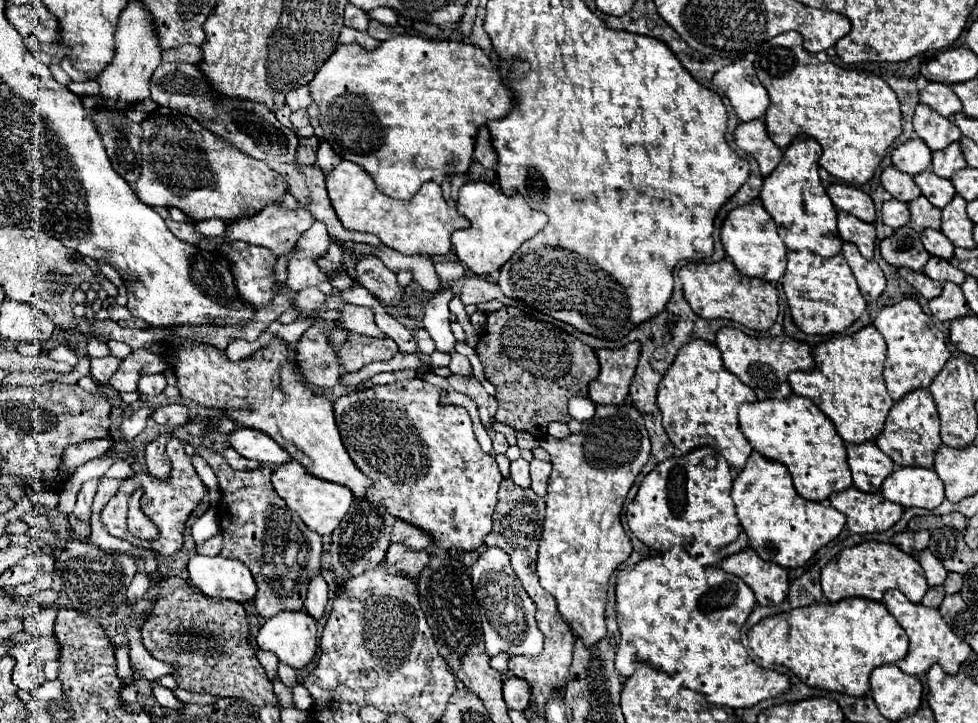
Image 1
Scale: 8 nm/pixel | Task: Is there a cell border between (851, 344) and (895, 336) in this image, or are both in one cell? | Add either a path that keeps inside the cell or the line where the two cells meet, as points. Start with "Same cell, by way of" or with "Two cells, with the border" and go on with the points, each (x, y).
Two cells, with the border (871, 322), (882, 334), (887, 345), (883, 376), (888, 393), (895, 402)

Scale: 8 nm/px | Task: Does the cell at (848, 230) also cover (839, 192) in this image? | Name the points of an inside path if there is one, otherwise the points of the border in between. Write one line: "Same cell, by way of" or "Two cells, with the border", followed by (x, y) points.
Two cells, with the border (837, 212), (846, 212), (850, 215), (854, 215), (854, 217), (857, 217), (862, 221), (865, 221), (866, 223), (874, 224)

